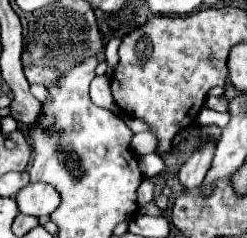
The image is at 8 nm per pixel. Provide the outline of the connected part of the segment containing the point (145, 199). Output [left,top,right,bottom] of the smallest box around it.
[137,178,154,207]

